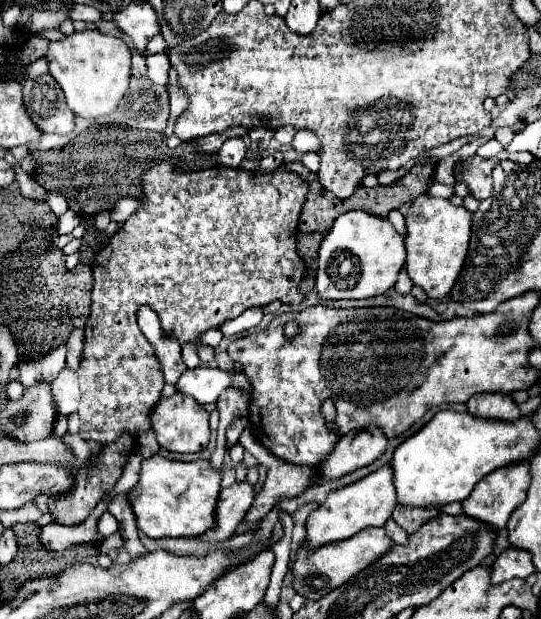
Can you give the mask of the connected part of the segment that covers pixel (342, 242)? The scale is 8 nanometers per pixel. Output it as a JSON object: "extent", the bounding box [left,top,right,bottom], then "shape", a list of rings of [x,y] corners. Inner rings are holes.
{"extent":[317,211,405,299],"shape":[[[349,211],[337,217],[333,229],[319,247],[317,291],[323,299],[367,299],[383,295],[395,285],[403,263],[405,245],[389,219]]]}

